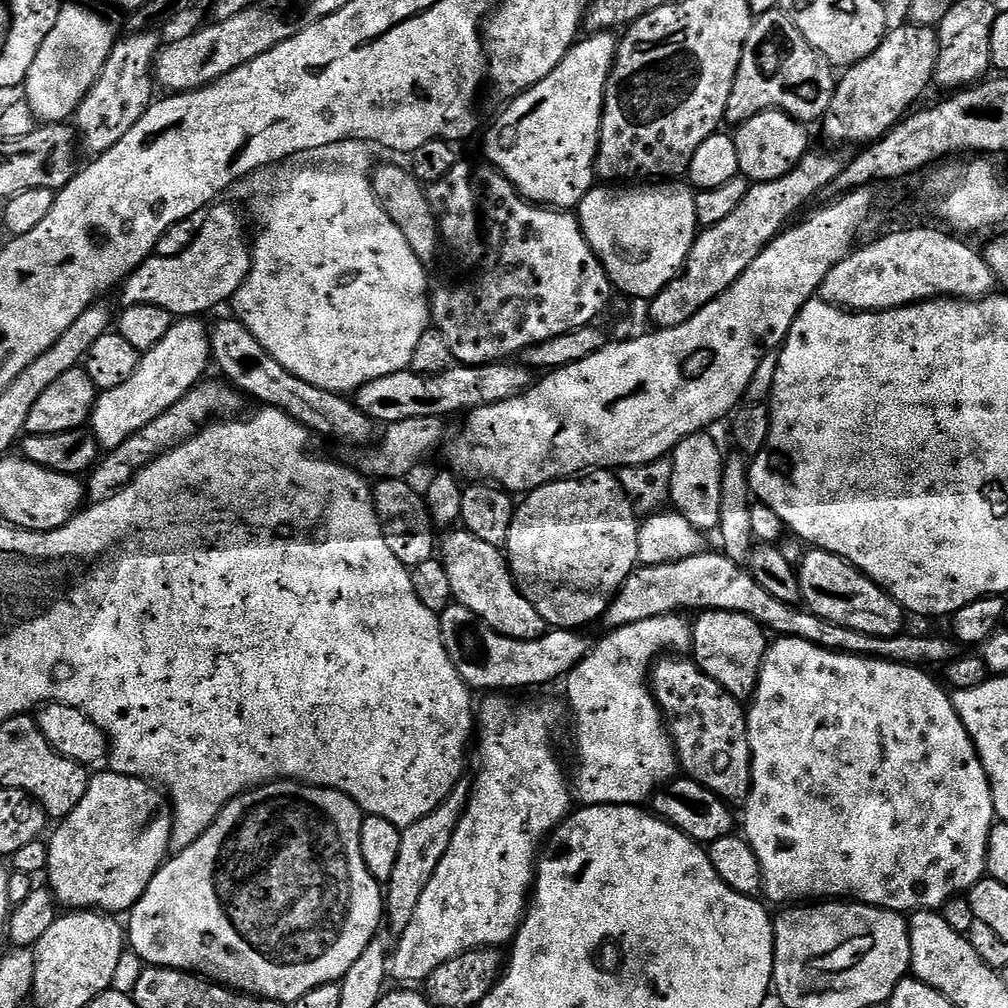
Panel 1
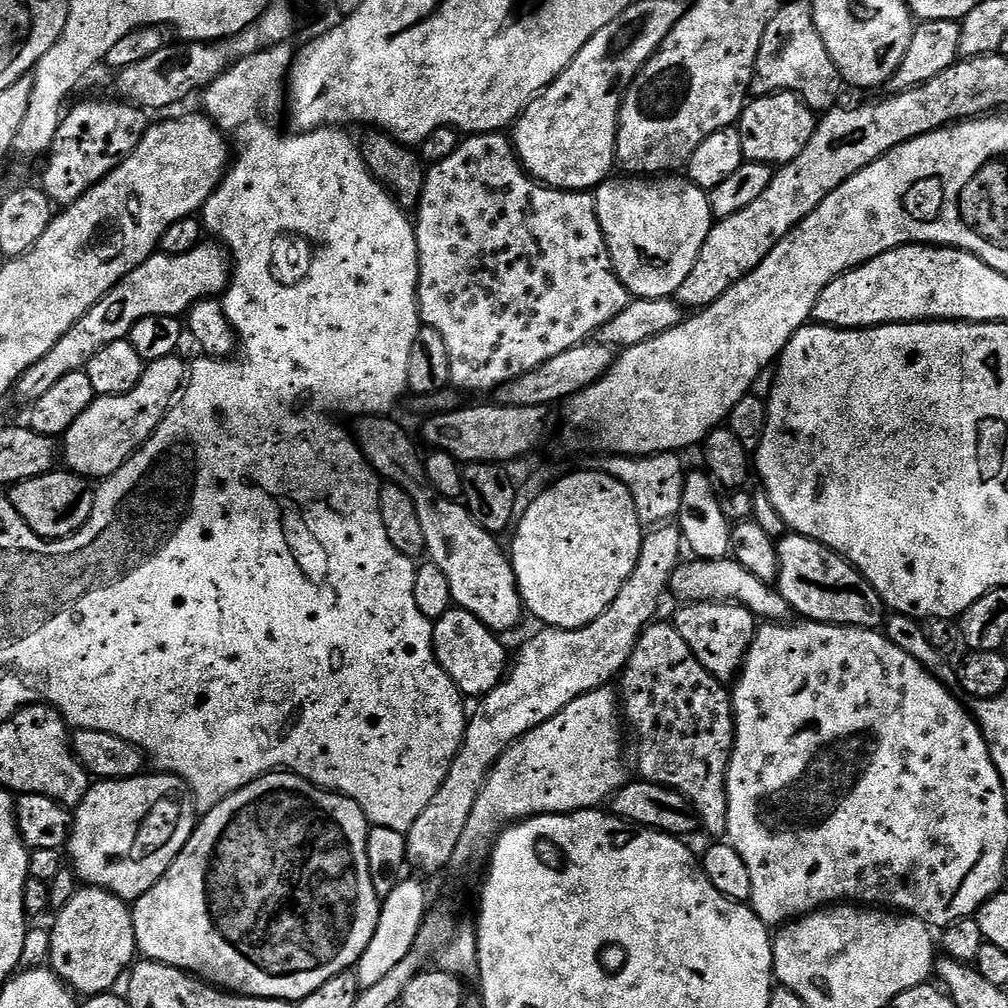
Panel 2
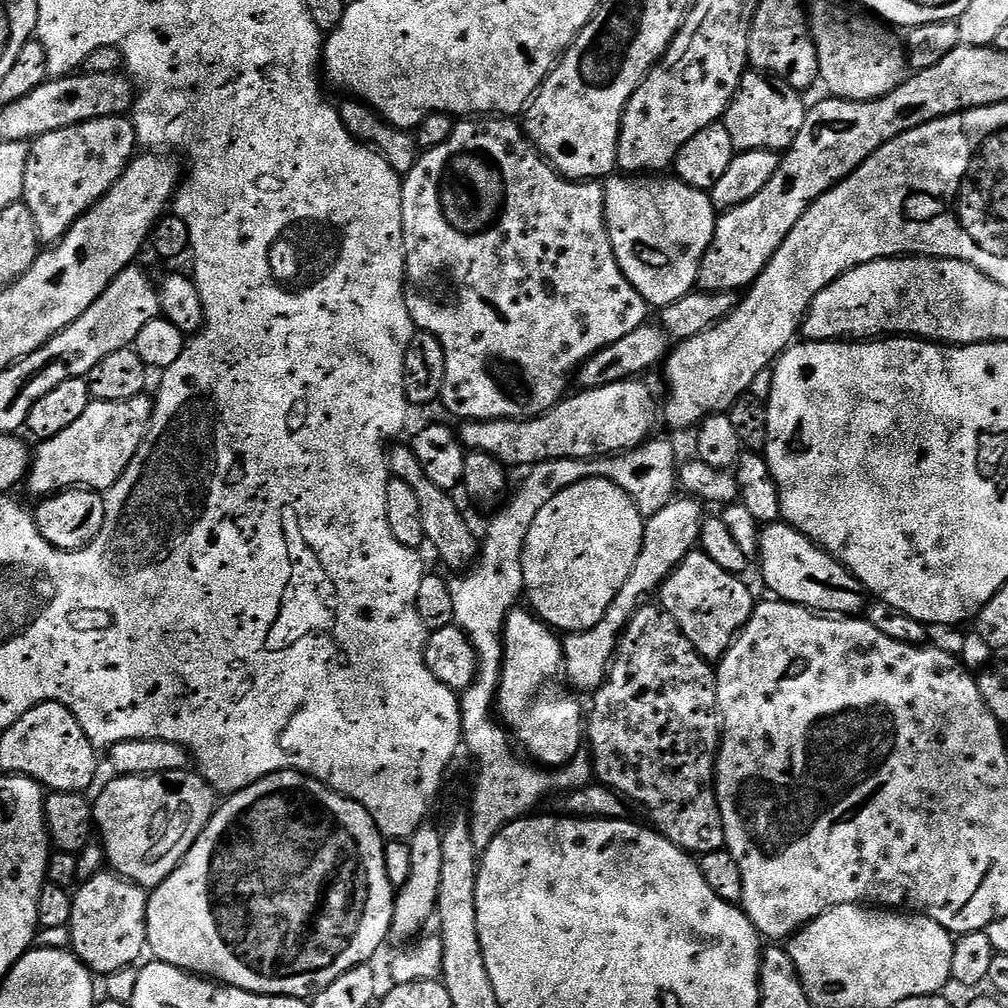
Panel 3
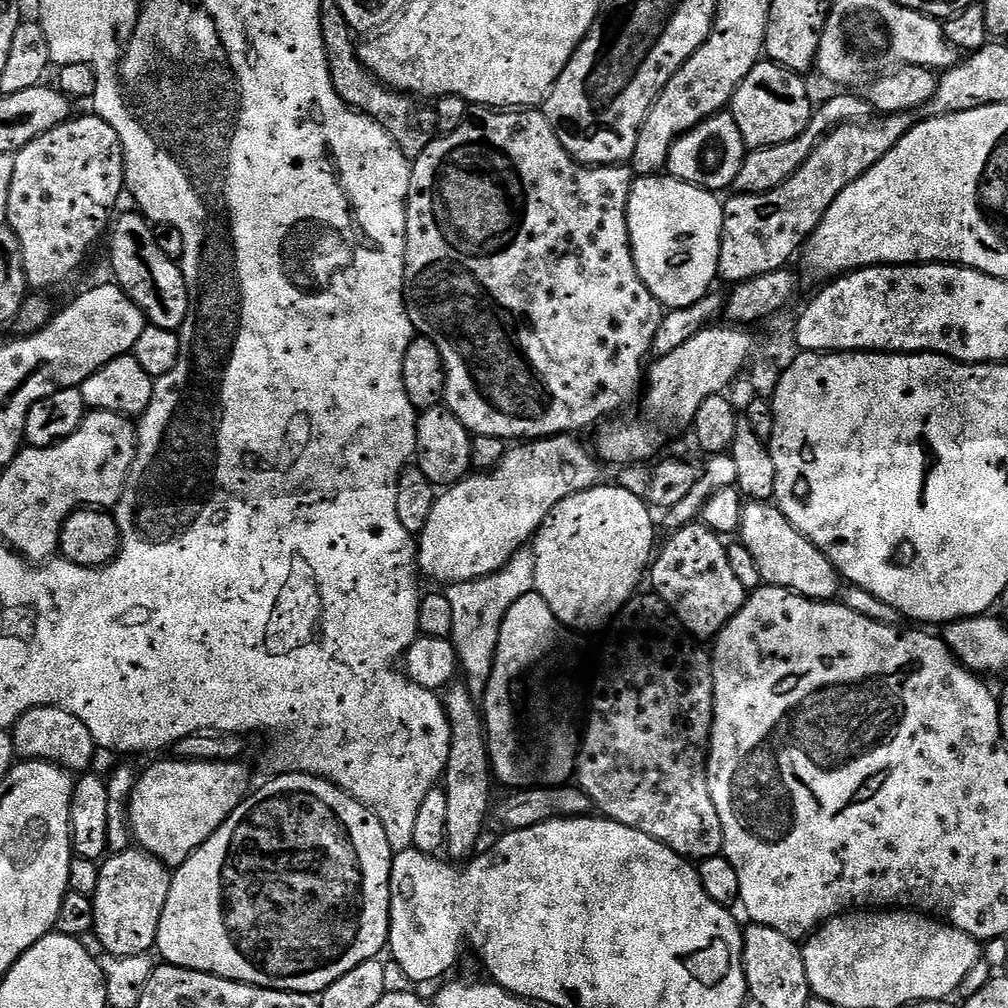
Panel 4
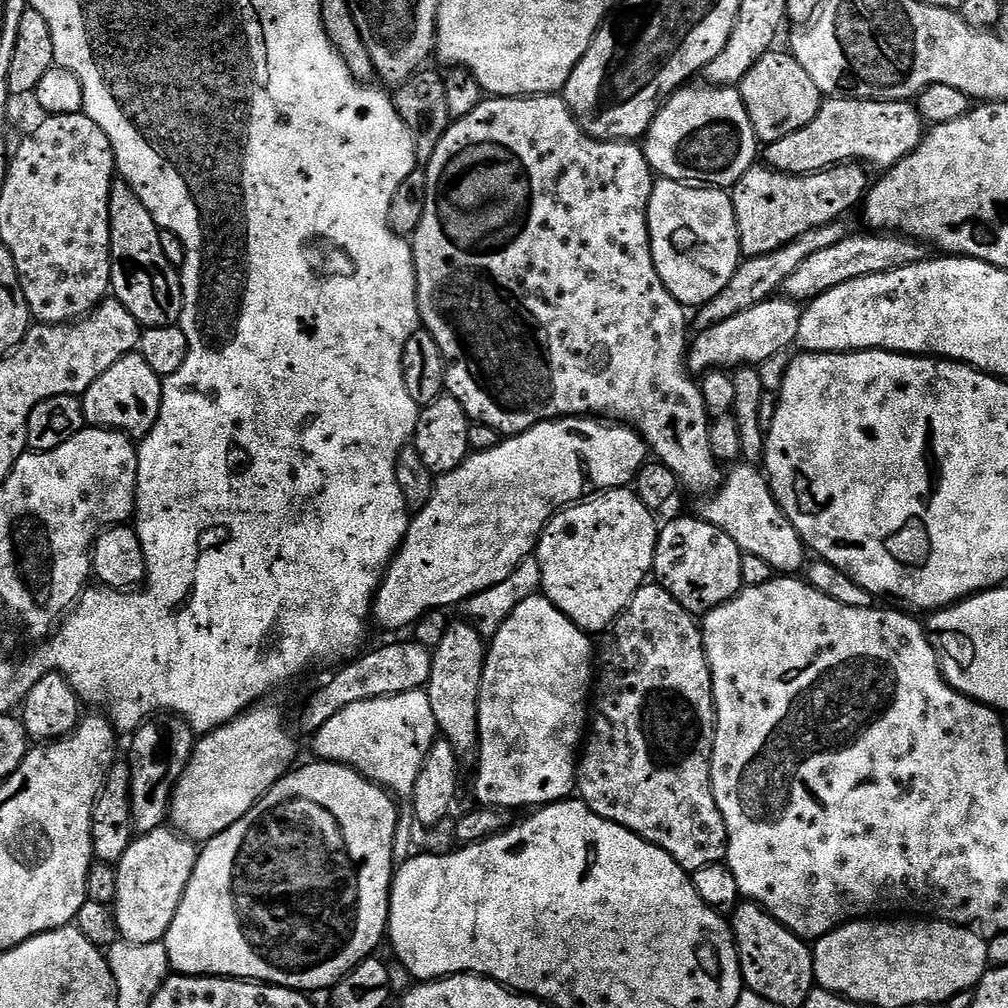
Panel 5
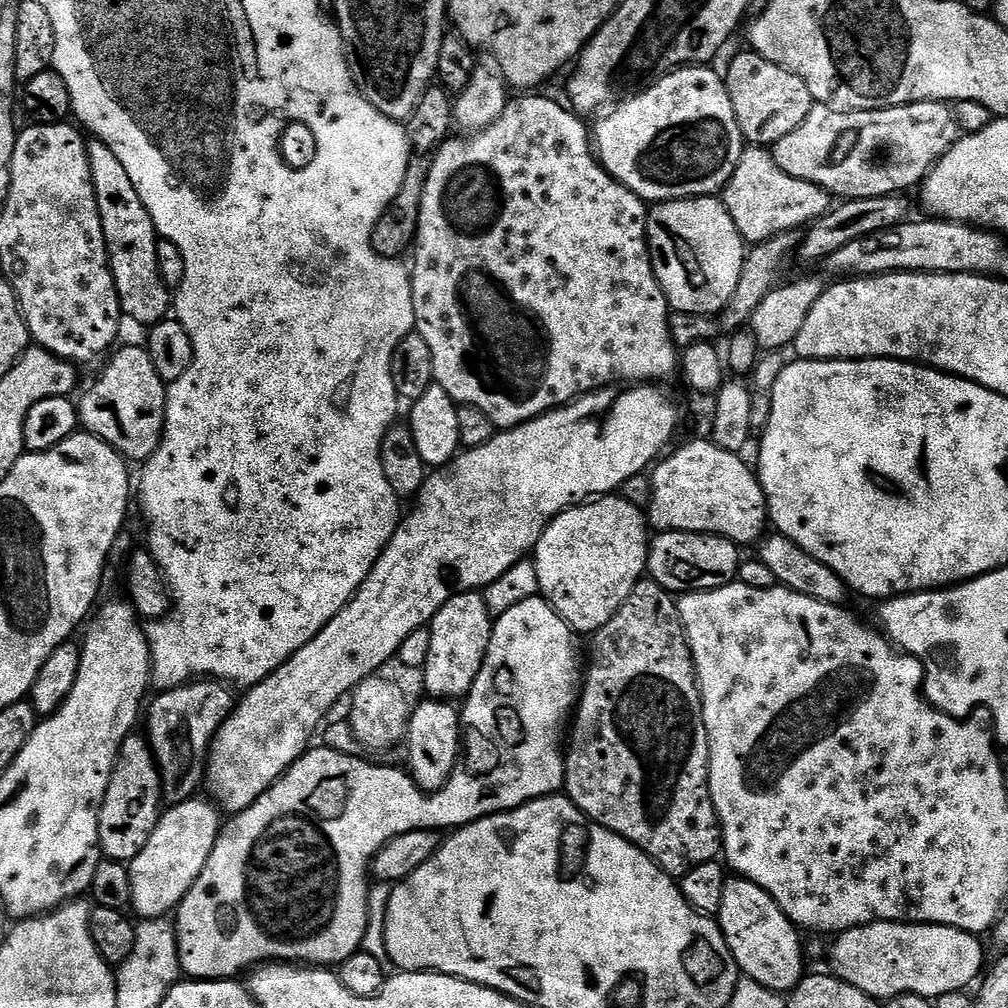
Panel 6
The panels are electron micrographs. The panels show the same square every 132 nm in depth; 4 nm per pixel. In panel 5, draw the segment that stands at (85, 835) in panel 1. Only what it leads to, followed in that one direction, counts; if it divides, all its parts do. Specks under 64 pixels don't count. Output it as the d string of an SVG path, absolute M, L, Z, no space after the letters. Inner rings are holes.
M264 702L253 706L243 716L201 735L195 741L192 757L180 773L170 793L170 824L181 836L193 842L207 842L230 830L282 777L288 775L296 756L297 737L284 729L284 716L274 705Z

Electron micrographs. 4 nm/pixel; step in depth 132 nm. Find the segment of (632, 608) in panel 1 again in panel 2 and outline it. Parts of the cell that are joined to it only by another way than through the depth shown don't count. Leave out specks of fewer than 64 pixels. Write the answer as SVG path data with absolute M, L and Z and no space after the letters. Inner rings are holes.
M692 558L689 561L689 564L688 561L680 563L672 571L670 592L671 595L676 595L680 602L715 600L740 604L764 622L784 622L793 615L790 602L786 602L779 587L762 582L762 578L750 574L750 570L746 570L746 566L739 564L735 558L722 560Z

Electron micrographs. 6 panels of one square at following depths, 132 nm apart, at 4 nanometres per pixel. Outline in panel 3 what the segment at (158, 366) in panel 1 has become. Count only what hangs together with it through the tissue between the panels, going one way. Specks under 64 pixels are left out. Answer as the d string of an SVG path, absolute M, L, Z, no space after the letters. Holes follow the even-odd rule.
M148 394L126 398L122 402L93 400L86 406L82 418L66 426L66 430L53 440L43 441L40 449L35 449L32 467L26 477L29 494L43 498L73 486L93 490L112 488L118 478L122 478L126 466L130 466L134 454L138 454L148 429L152 427L153 415L154 400Z

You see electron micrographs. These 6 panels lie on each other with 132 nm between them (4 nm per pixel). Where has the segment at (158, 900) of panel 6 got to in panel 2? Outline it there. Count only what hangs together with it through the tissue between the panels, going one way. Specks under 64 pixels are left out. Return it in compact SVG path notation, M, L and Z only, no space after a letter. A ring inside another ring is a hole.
M80 886L70 902L55 915L56 925L50 928L52 945L48 955L52 971L81 997L111 993L118 978L133 967L138 956L129 901L104 888Z

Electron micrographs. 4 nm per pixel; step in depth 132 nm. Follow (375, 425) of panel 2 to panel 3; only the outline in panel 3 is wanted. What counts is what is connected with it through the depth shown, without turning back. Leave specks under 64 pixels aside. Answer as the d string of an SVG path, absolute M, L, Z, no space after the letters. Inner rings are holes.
M397 443L390 452L390 472L395 479L410 482L414 494L418 494L418 506L422 509L422 526L426 529L427 543L436 547L436 552L446 567L456 568L452 570L471 569L482 552L481 537L479 535L476 537L475 530L468 525L467 518L460 513L455 500L457 497L453 493L434 486L426 470L422 470L422 462L418 462L414 450L407 443L399 444Z

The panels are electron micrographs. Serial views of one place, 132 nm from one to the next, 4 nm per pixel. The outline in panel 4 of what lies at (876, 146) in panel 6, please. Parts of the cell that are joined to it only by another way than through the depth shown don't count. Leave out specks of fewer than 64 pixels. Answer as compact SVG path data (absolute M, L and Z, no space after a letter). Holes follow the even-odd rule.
M832 96L824 105L817 107L812 114L812 120L808 124L808 129L802 134L798 134L798 138L794 138L790 142L782 142L774 146L766 146L765 148L753 148L745 155L742 162L742 170L738 170L738 178L736 179L734 188L737 193L745 196L753 196L754 194L762 194L774 190L778 186L785 184L791 176L806 162L806 158L810 158L810 154L815 150L817 144L828 135L832 129L840 124L849 122L860 122L865 119L864 116L870 112L870 105L867 99L856 96Z

